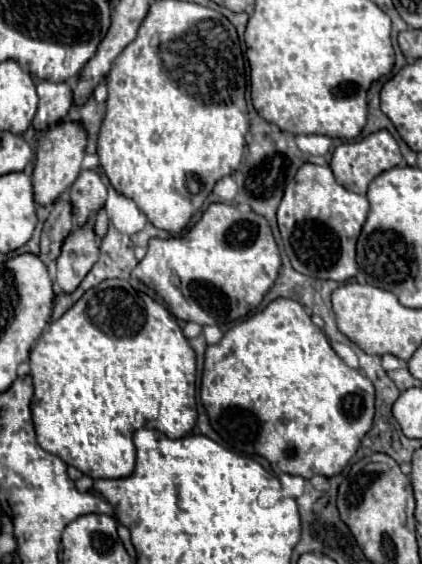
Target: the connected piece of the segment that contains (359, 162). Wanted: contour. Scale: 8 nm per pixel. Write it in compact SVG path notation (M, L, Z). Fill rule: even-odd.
M380 129L376 133L370 133L368 137L360 139L360 141L352 141L352 143L342 143L334 149L334 155L332 155L332 161L330 161L330 167L334 171L334 177L336 181L348 189L348 191L354 191L358 195L366 195L366 189L368 189L368 183L380 175L382 171L386 169L392 169L396 165L400 165L404 159L400 155L400 149L398 149L398 143L394 141L394 137L386 131L386 129Z

